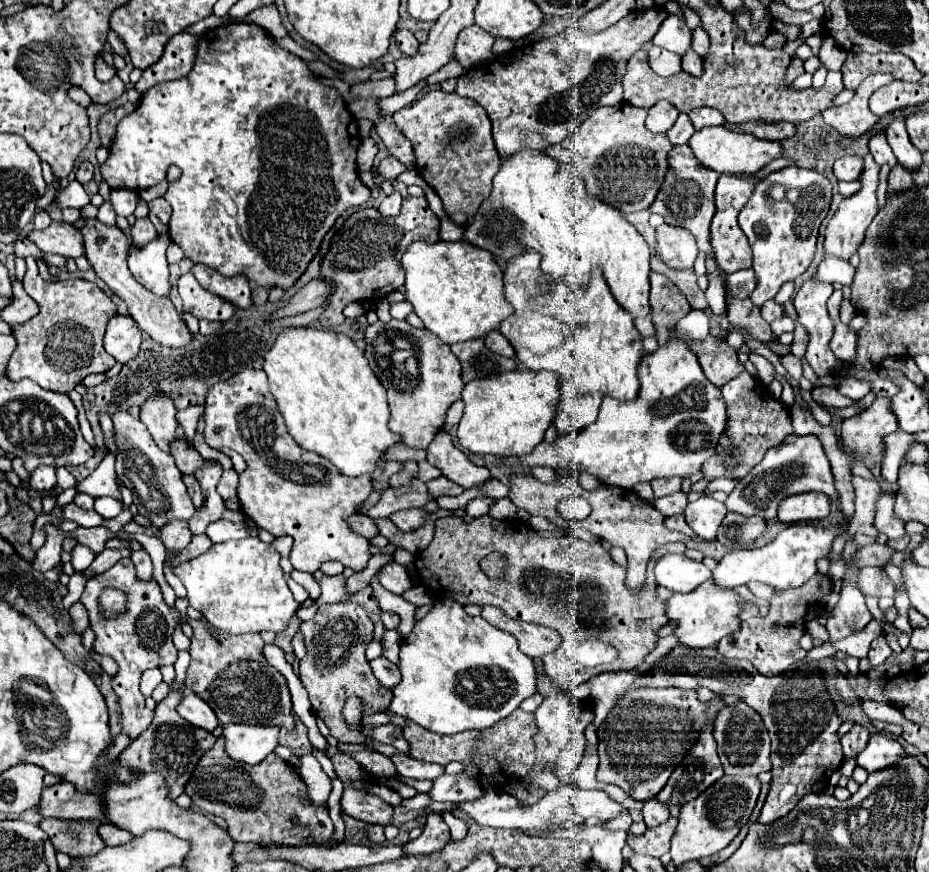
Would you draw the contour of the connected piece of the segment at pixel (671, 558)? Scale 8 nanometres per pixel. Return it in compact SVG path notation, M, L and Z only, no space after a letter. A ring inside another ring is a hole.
M668 553L656 561L654 575L658 585L668 587L676 593L690 593L712 577L710 569L704 563L674 553Z

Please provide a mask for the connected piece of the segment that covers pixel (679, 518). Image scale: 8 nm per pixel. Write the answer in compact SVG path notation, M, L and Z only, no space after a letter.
M670 515L670 517L666 517L666 519L664 519L664 525L666 525L668 529L680 531L680 533L684 533L684 535L688 535L688 537L694 537L694 531L692 531L692 529L690 529L690 525L686 523L684 515Z

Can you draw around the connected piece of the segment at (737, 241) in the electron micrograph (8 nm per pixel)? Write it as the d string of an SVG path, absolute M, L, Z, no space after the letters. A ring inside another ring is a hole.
M720 175L716 185L716 215L710 225L712 233L712 245L714 245L714 257L716 263L722 267L724 273L734 273L738 269L752 267L752 249L746 241L746 235L742 233L738 225L738 213L746 205L746 201L752 197L752 189L762 181L756 175Z

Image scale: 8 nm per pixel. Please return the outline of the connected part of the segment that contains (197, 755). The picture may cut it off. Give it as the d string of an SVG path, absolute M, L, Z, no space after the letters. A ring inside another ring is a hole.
M168 693L168 697L158 703L158 707L154 711L152 725L138 739L134 739L126 751L120 753L122 765L136 769L136 771L154 771L154 773L164 775L164 779L170 787L172 799L176 799L178 795L184 793L186 779L196 769L198 761L202 759L202 753L210 751L216 743L216 737L210 731L198 729L178 715L176 707L178 707L180 699L182 699L182 695Z

